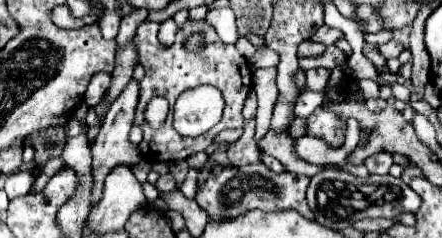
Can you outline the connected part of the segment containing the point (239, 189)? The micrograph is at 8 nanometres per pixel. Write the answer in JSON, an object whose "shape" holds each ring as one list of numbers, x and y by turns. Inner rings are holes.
{"shape":[[253,164,253,166,225,166,221,172,211,172,207,182,199,186,199,192,195,196,195,202,207,210,211,220,217,218,235,218,237,214,243,214,245,210,263,210,263,212,277,212,277,210,297,210,309,220,315,220,313,210,307,206,305,190,309,186,307,176,299,176,293,172,271,172,265,164]]}

